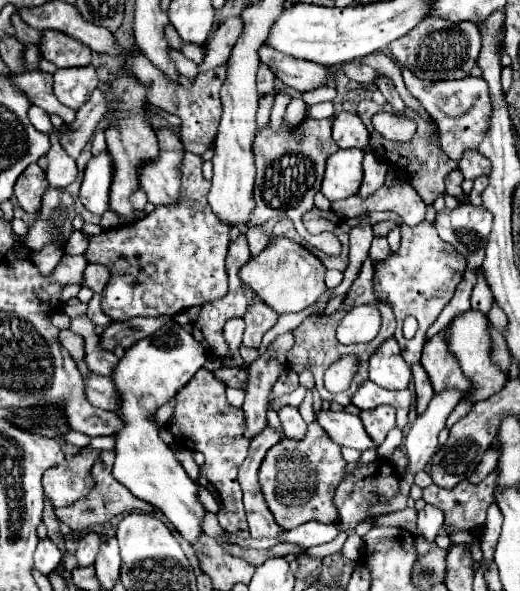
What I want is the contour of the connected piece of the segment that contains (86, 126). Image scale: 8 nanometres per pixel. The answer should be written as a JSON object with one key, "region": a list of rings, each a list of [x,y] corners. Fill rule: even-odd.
{"region":[[[95,90],[91,98],[77,110],[77,116],[71,124],[65,124],[65,134],[59,138],[63,150],[77,158],[85,144],[91,140],[95,126],[101,122],[101,118],[107,114],[107,98],[103,90]]]}

